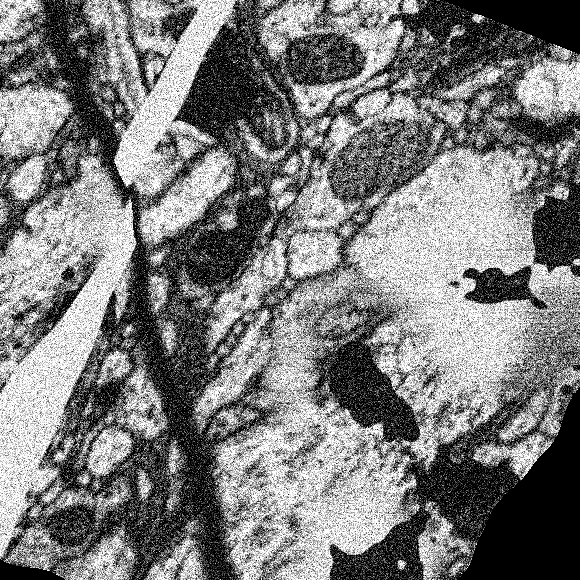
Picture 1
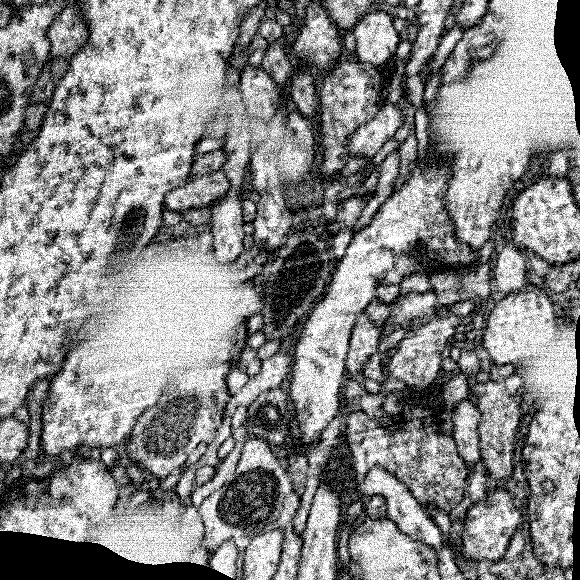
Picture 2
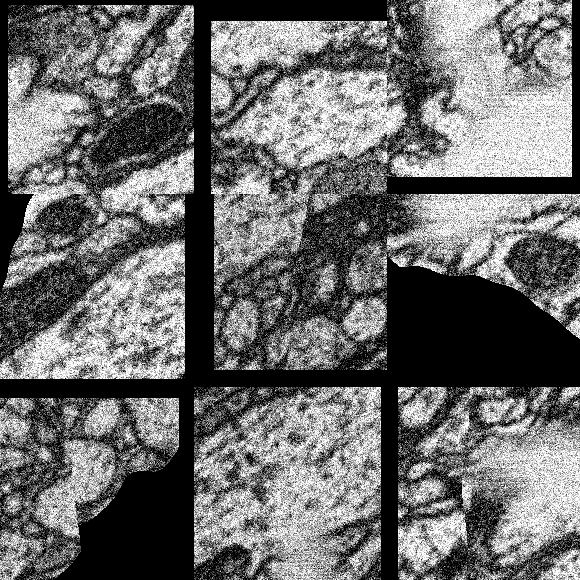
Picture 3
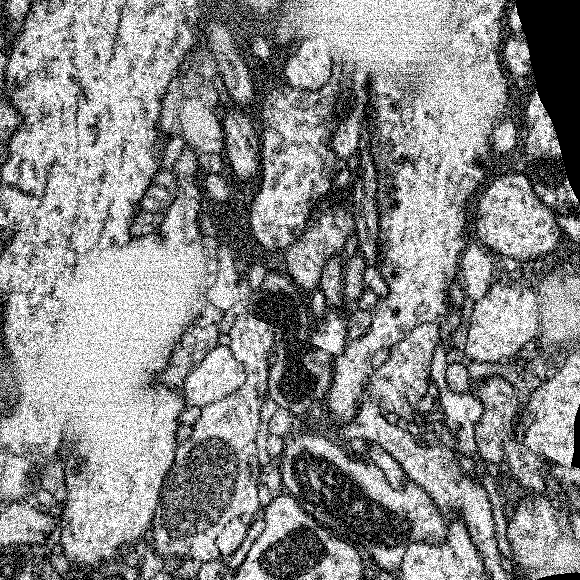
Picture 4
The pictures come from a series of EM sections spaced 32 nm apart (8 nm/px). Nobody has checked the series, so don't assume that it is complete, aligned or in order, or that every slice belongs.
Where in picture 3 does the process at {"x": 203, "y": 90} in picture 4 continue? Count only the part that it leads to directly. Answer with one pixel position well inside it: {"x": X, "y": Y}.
{"x": 270, "y": 314}

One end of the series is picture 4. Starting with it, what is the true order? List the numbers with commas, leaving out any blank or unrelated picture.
4, 1, 3, 2

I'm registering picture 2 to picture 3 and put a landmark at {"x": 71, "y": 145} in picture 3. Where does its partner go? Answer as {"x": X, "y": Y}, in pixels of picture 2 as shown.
{"x": 247, "y": 334}

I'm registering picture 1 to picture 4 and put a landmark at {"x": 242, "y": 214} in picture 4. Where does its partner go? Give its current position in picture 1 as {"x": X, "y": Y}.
{"x": 175, "y": 364}

